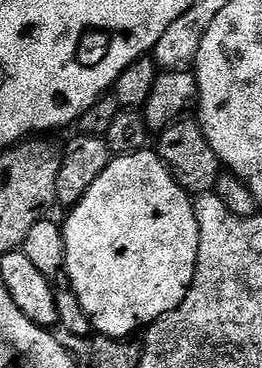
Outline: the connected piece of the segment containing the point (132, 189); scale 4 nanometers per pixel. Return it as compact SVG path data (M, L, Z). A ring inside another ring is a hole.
M145 148L140 153L112 159L68 213L67 222L61 225L63 269L71 284L70 292L81 303L96 334L130 338L130 333L138 334L183 302L195 278L199 228L192 198L173 179L158 152Z

